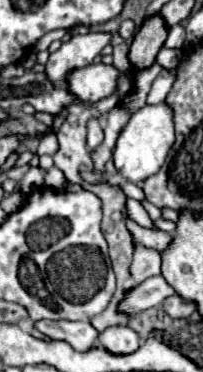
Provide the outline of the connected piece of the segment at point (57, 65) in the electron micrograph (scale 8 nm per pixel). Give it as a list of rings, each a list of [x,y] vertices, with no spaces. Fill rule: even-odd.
[[[89,32],[85,36],[71,36],[63,42],[57,52],[53,52],[45,64],[45,74],[57,86],[65,84],[65,74],[73,68],[83,68],[93,62],[97,54],[111,42],[109,32]]]

